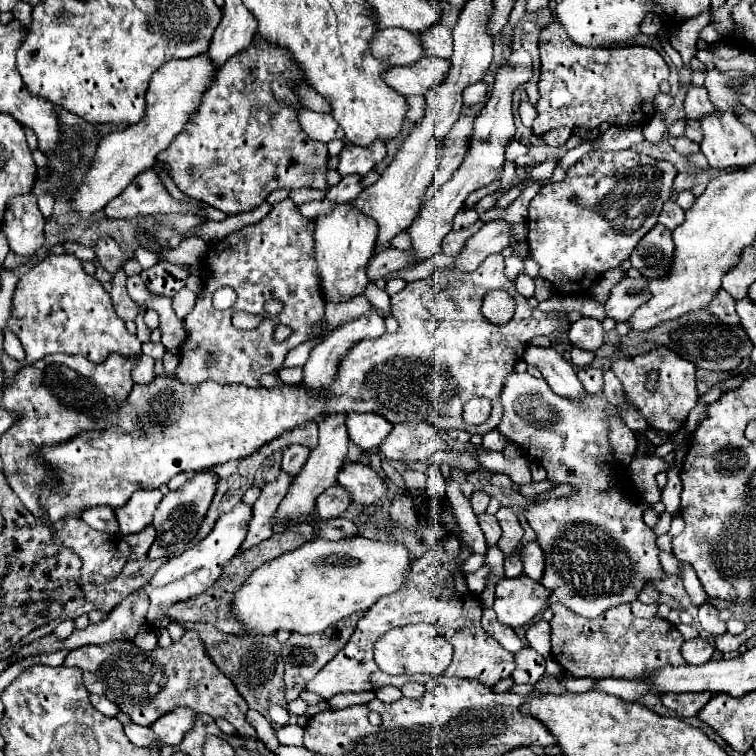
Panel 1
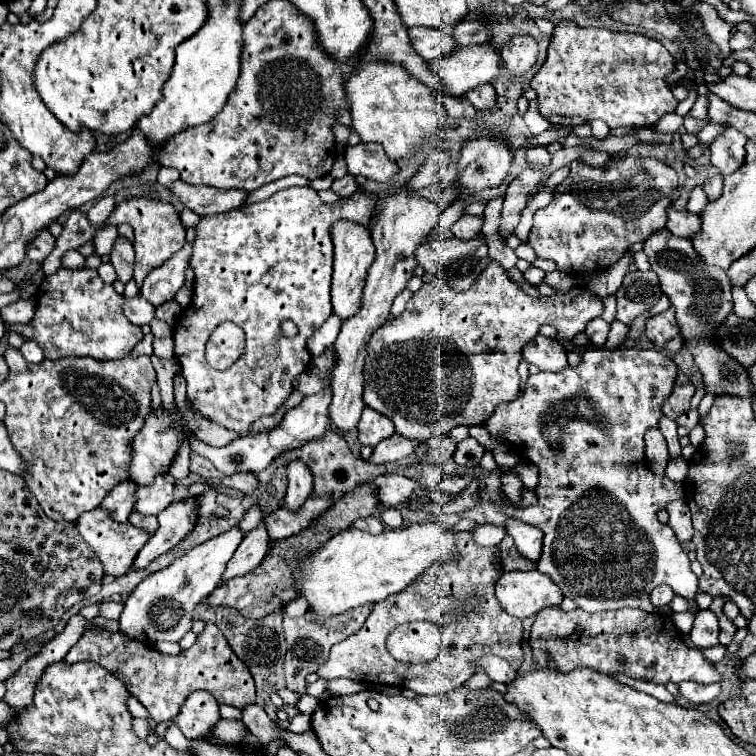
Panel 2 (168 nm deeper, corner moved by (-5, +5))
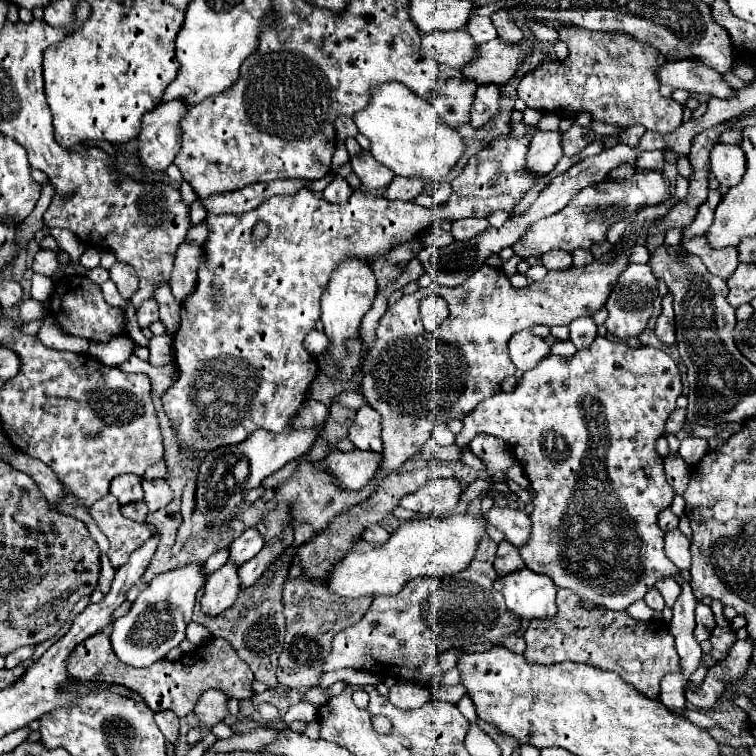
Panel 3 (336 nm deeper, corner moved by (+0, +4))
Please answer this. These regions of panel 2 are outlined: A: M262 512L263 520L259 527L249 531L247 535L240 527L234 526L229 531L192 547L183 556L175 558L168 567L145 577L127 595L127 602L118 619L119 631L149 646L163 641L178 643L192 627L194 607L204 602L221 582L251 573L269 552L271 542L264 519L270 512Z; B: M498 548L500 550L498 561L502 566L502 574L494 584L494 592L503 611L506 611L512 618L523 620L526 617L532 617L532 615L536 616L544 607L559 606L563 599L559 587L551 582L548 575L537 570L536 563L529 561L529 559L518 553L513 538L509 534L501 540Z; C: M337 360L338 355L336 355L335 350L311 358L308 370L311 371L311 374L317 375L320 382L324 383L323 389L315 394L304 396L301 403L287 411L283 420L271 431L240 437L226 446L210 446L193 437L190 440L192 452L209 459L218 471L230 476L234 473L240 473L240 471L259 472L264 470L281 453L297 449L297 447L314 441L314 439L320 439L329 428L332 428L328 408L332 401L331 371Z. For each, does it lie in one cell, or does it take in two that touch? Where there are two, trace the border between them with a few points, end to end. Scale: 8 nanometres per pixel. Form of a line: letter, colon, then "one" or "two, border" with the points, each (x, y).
A: two, border (245, 535), (226, 562), (222, 572), (222, 581)
B: two, border (535, 568), (531, 570), (502, 572)
C: one

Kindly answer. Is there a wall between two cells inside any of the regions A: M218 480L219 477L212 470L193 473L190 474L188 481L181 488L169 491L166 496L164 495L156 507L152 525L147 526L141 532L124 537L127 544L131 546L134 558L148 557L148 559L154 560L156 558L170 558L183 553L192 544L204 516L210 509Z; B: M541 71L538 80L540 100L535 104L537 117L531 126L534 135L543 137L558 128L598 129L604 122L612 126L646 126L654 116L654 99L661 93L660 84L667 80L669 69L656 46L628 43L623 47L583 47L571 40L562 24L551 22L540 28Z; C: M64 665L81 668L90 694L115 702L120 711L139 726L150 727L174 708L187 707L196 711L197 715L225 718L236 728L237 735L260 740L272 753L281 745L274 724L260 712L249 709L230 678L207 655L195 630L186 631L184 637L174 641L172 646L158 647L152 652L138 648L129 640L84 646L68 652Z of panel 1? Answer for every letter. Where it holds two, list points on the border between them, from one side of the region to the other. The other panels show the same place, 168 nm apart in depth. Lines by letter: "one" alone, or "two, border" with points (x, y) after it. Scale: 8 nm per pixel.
A: two, border (152, 524), (155, 529), (155, 537), (145, 553), (146, 556)
B: one
C: two, border (248, 708), (245, 717), (254, 729), (257, 738)

